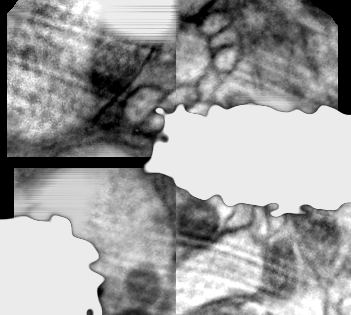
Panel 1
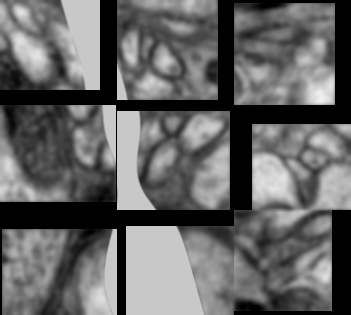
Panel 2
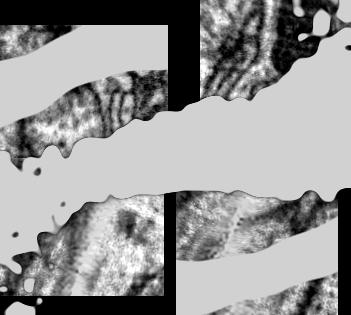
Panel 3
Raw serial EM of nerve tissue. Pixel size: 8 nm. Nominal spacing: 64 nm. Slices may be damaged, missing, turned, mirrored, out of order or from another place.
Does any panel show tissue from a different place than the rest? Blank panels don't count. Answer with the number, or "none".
3

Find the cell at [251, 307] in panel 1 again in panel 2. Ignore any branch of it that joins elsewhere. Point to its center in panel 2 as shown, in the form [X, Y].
[319, 227]

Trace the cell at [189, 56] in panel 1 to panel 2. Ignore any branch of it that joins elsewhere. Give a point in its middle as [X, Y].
[151, 88]

